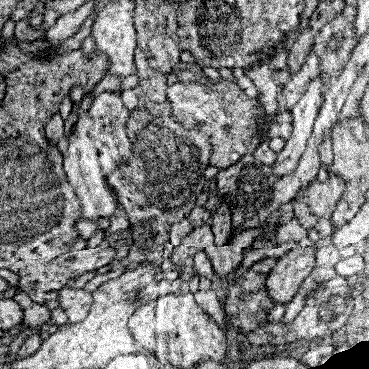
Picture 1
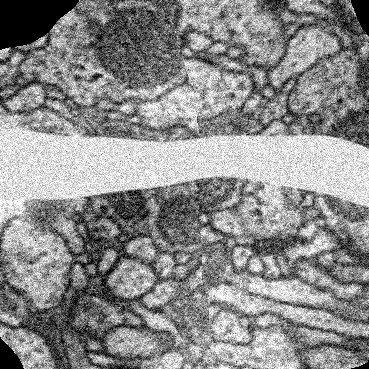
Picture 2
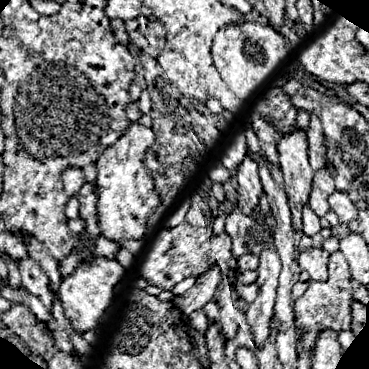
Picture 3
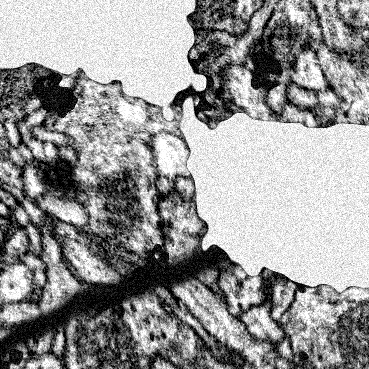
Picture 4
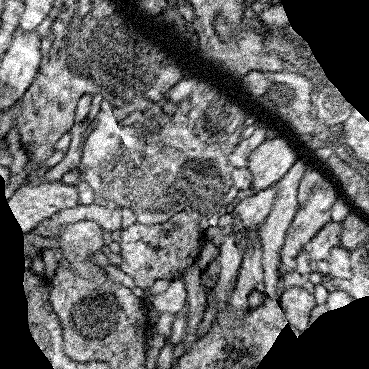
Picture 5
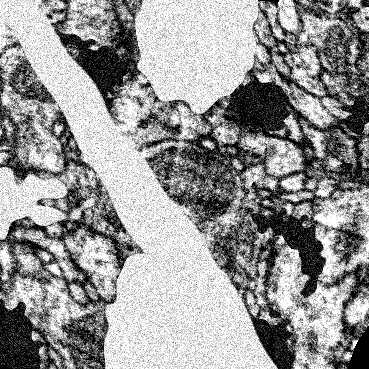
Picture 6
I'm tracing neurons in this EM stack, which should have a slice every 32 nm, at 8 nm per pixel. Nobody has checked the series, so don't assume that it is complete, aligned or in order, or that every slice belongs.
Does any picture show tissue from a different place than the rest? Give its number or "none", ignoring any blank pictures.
4

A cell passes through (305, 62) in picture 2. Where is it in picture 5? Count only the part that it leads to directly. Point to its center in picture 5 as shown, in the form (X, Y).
(30, 204)

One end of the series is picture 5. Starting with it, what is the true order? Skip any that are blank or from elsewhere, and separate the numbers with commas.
5, 6, 3, 1, 2

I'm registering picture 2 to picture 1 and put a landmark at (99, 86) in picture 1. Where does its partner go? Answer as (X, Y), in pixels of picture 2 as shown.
(252, 68)

